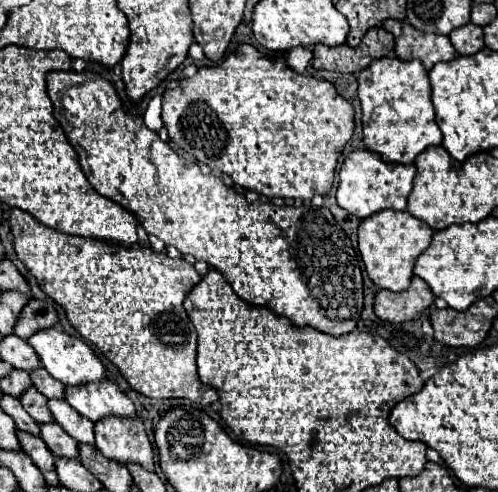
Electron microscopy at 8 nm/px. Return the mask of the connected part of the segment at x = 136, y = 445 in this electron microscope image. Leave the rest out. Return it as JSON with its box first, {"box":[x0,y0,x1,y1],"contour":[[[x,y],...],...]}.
{"box":[95,416,153,472],"contour":[[[105,416],[95,422],[95,446],[121,464],[137,462],[153,472],[153,448],[139,416]]]}

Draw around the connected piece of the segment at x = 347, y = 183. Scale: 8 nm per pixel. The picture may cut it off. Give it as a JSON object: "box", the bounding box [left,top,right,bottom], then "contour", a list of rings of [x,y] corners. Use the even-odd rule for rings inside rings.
{"box":[337,150,415,220],"contour":[[[369,150],[351,152],[341,170],[339,170],[339,186],[337,186],[337,204],[345,208],[349,214],[365,220],[381,210],[405,210],[407,198],[413,190],[415,166],[413,164],[387,164],[379,158],[379,154],[371,154]]]}

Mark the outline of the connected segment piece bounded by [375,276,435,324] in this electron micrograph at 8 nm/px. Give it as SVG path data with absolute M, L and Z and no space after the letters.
M413 278L409 290L405 292L387 292L387 290L379 290L375 296L375 314L381 320L387 322L407 322L413 320L417 314L421 314L423 310L427 310L433 304L435 296L431 292L431 288L421 280L421 278Z

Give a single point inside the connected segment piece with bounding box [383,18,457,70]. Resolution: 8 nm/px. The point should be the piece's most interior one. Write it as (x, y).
(410, 44)

